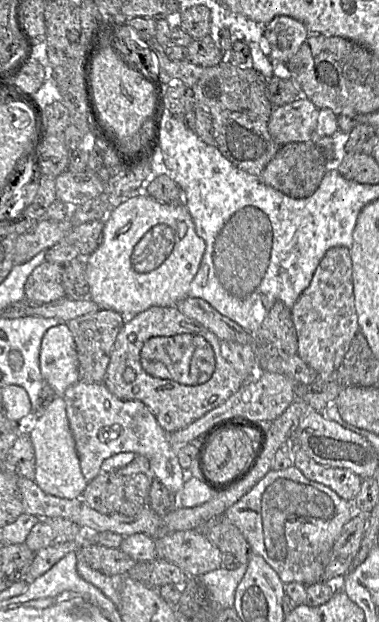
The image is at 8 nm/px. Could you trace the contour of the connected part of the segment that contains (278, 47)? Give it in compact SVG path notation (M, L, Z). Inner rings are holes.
M276 16L265 25L264 48L273 63L293 57L309 37L306 26L289 16Z

